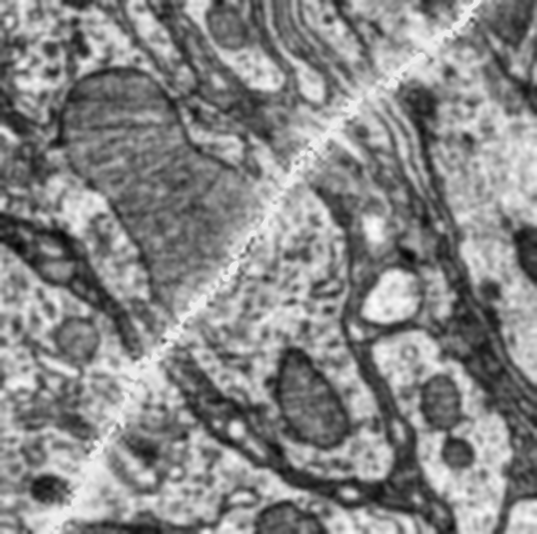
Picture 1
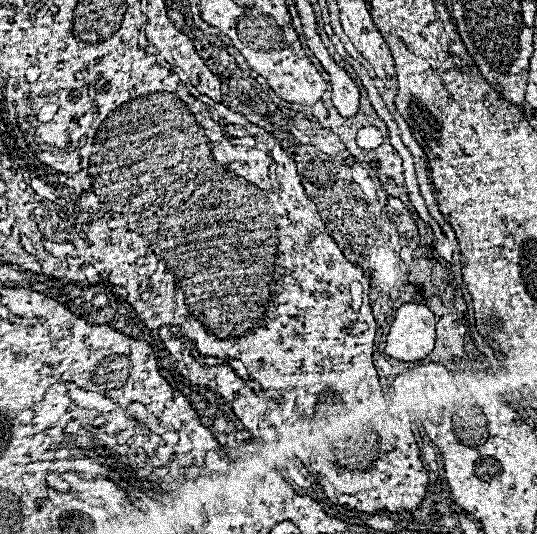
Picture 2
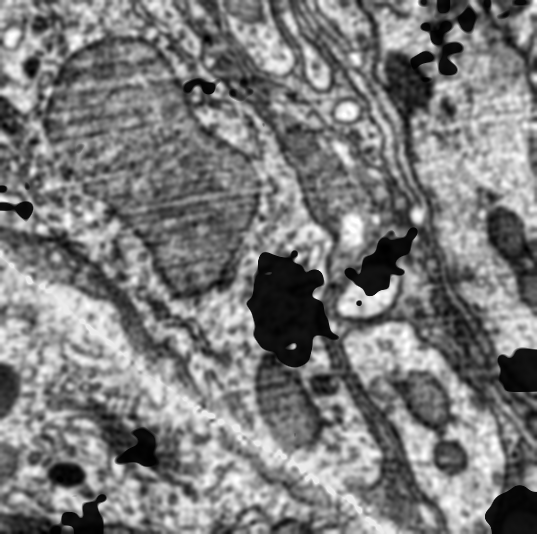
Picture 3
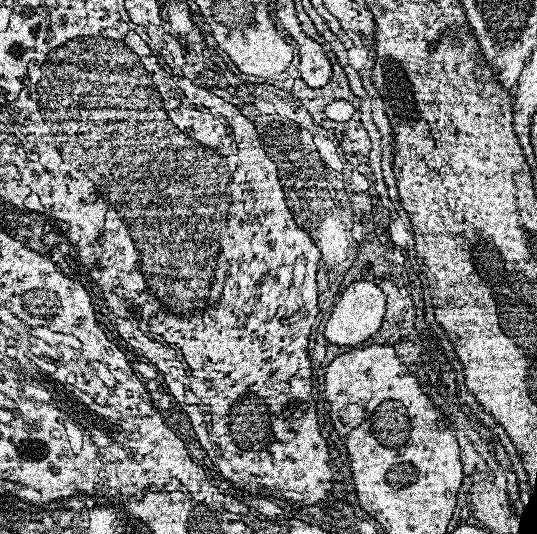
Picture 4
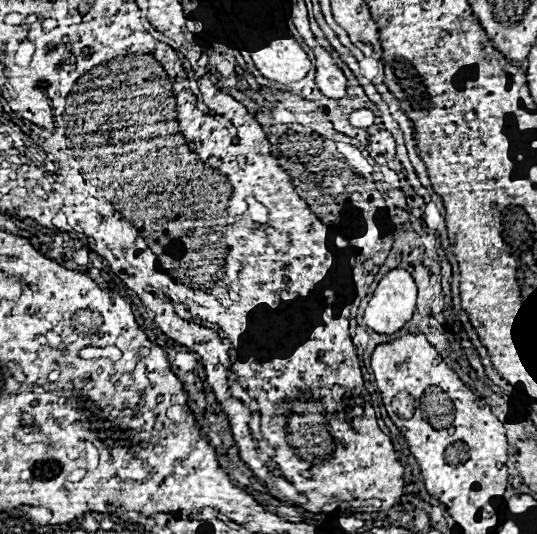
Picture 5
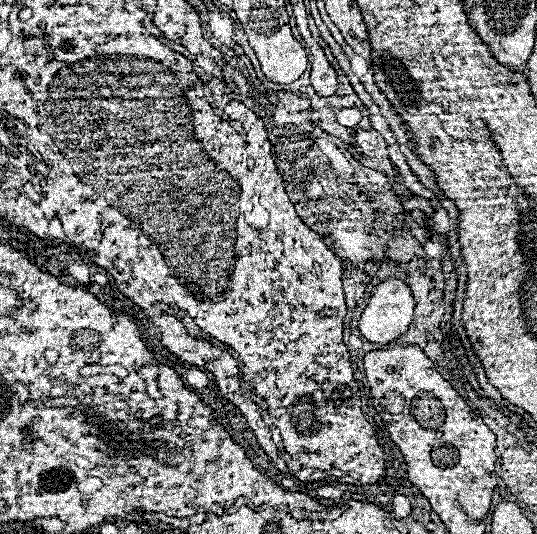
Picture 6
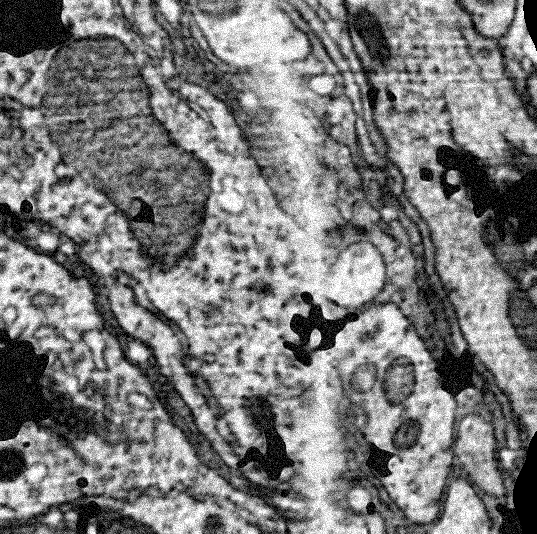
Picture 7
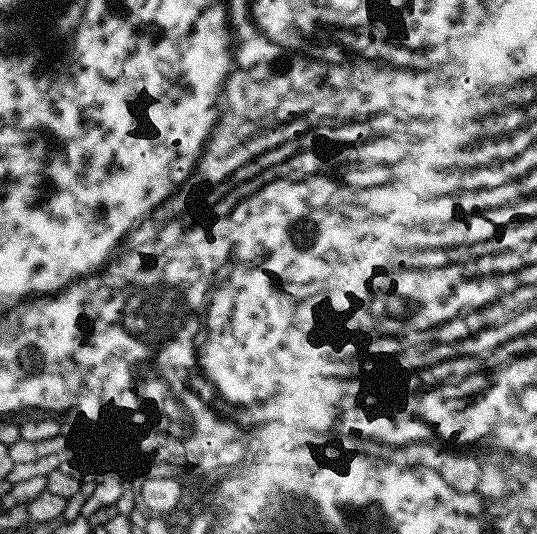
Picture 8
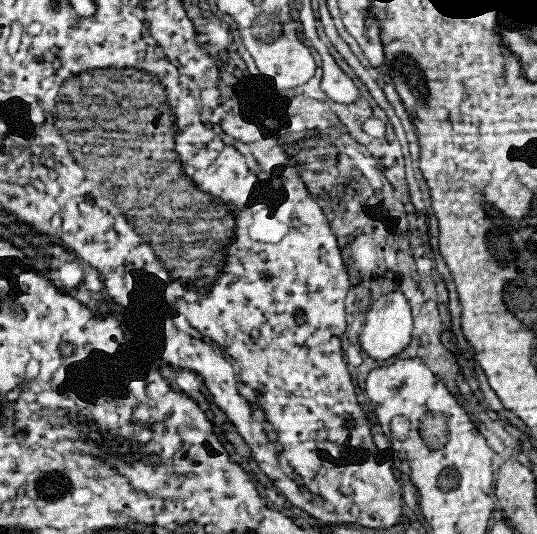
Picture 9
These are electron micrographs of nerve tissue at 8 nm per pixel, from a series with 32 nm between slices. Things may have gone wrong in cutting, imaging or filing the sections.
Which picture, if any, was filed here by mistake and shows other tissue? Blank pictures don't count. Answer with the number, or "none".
8

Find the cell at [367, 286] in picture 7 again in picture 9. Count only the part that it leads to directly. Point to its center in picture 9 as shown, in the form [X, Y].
[388, 329]

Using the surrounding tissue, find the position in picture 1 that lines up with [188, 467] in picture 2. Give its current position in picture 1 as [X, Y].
[161, 419]

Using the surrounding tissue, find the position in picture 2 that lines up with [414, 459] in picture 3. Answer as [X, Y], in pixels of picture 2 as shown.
[456, 477]

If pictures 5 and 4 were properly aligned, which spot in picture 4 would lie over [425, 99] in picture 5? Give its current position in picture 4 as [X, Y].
[410, 105]

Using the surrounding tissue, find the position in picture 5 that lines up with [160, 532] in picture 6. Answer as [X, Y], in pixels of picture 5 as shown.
[129, 524]

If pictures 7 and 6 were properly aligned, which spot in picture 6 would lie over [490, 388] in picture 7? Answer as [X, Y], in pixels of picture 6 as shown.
[528, 424]

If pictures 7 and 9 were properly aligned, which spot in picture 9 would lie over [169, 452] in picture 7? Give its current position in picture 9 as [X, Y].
[228, 492]

